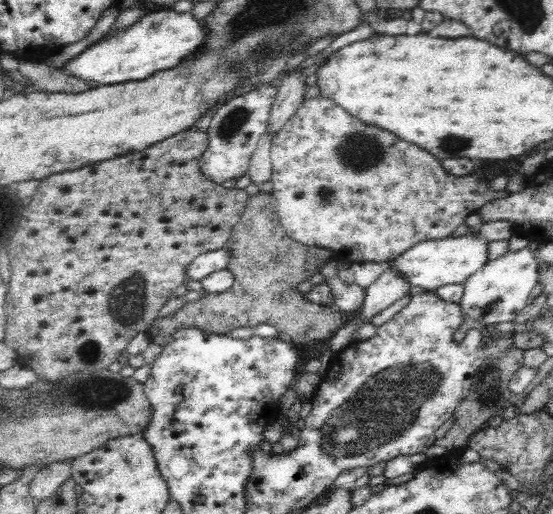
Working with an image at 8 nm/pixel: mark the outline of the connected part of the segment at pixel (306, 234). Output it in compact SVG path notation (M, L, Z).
M321 96L302 102L284 128L273 135L270 157L273 165L271 197L284 233L299 244L333 252L339 263L387 262L421 241L450 237L457 227L464 225L468 215L511 195L507 190L491 190L473 175L448 175L439 160L417 145L363 125L359 119L349 117L333 100Z

